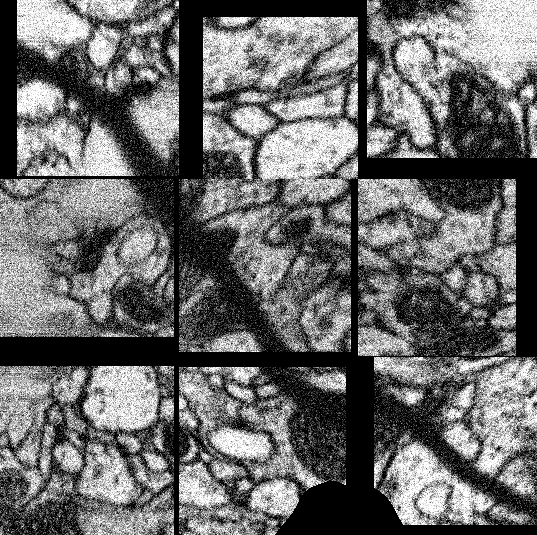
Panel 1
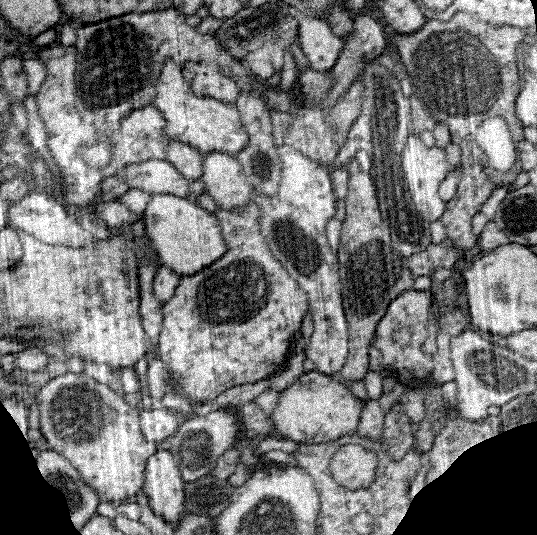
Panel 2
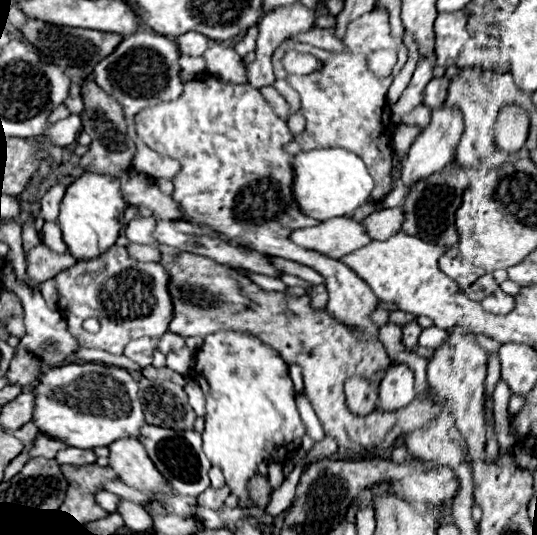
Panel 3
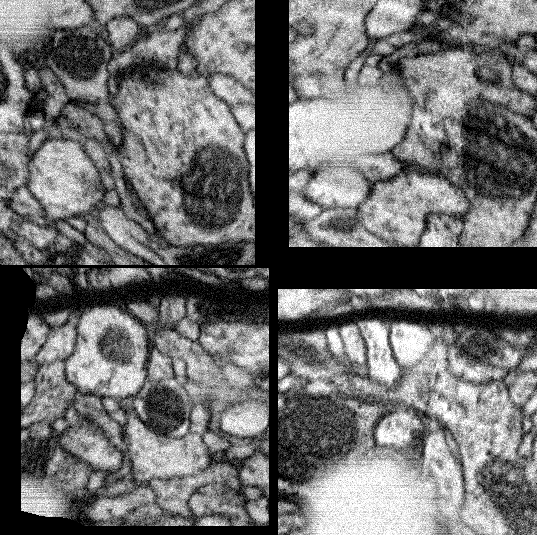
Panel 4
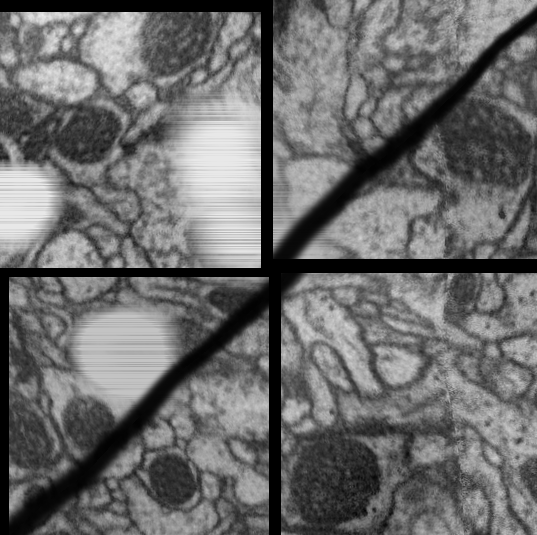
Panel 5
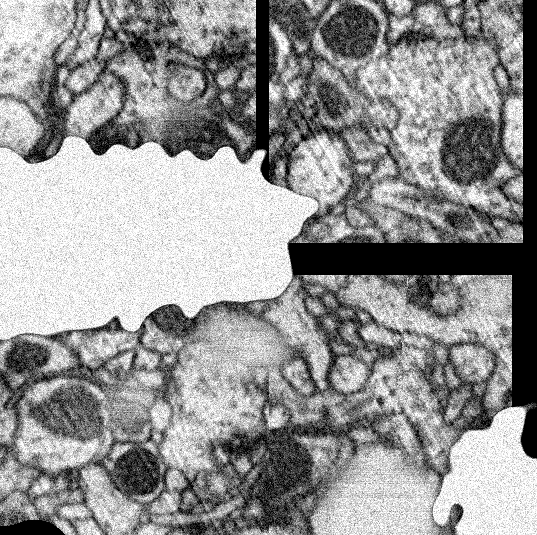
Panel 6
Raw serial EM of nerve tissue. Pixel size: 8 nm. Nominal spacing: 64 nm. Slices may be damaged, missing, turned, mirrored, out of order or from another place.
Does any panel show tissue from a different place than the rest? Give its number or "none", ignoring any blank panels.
none

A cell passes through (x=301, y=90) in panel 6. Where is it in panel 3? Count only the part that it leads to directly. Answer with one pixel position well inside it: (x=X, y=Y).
(x=62, y=134)

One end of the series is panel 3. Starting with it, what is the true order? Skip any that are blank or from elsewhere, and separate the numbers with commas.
3, 6, 5, 4, 2, 1

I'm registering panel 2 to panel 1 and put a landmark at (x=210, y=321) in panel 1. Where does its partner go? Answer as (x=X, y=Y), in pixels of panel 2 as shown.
(x=410, y=217)

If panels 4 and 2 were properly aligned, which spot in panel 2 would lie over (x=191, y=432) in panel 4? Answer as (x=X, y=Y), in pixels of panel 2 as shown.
(x=527, y=182)

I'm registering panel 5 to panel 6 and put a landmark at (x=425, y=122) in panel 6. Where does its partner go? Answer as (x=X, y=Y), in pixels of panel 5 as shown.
(x=171, y=215)

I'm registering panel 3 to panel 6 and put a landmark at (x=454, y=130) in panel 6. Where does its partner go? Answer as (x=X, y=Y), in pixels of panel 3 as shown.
(x=246, y=182)

